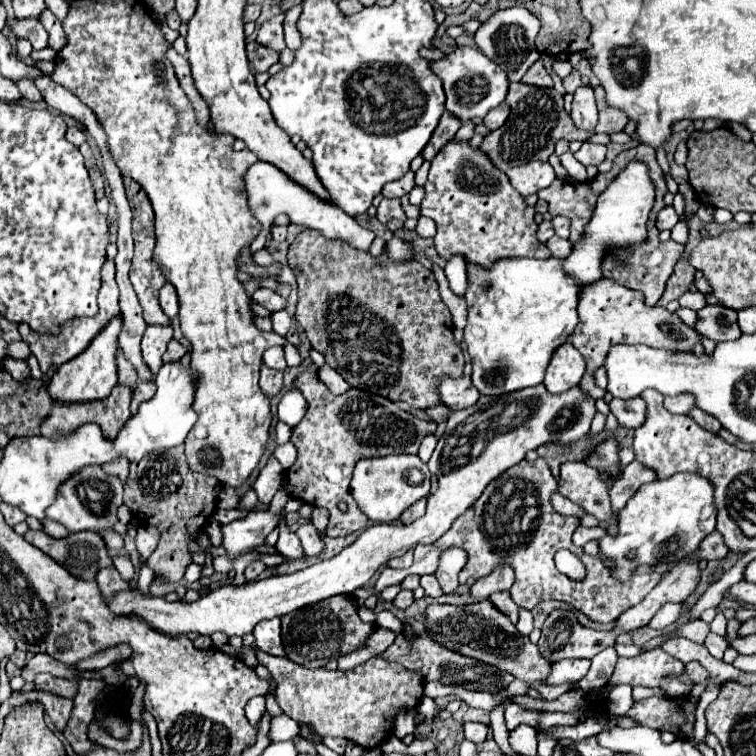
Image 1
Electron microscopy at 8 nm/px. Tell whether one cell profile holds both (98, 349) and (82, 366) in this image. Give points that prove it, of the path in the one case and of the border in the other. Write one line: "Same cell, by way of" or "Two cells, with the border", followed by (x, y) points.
Same cell, by way of (93, 361)

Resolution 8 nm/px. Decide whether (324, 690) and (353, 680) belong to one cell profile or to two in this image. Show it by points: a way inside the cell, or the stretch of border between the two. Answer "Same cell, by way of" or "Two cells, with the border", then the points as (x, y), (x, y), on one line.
Same cell, by way of (349, 692)

